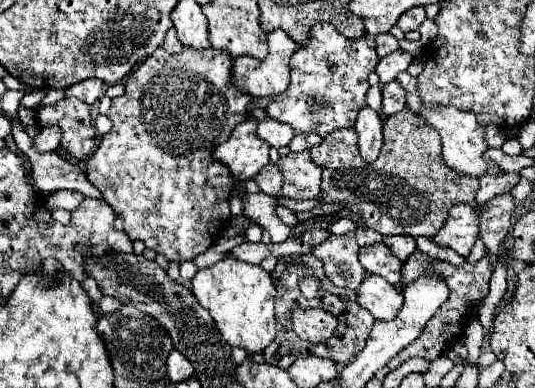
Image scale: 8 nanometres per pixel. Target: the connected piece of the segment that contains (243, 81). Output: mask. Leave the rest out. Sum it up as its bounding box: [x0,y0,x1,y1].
[230,29,298,97]

